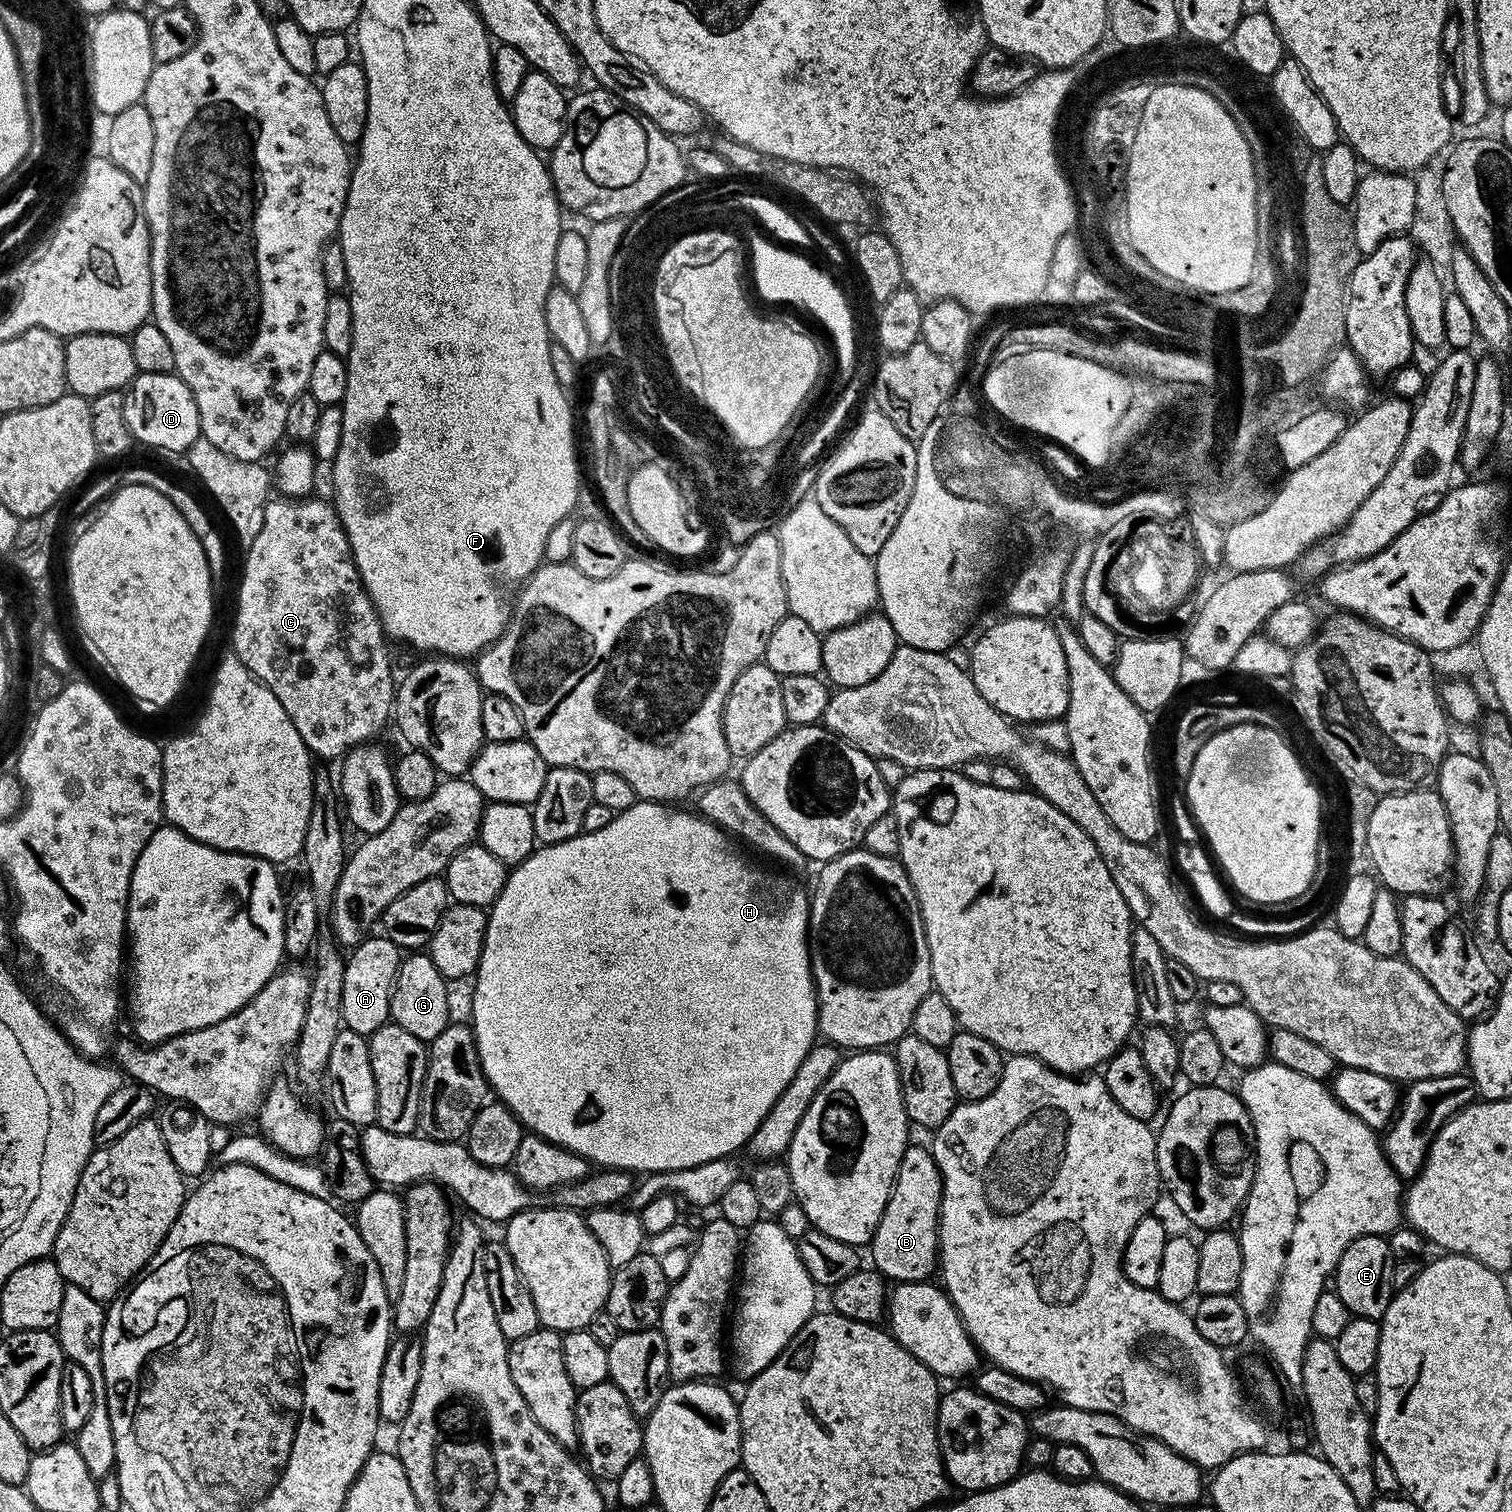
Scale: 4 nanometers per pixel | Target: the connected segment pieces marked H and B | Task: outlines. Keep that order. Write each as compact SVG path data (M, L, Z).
M638 802L638 803L636 803L636 804L635 804L635 805L634 805L634 806L630 806L630 807L629 807L629 808L628 808L628 809L627 809L627 810L625 810L625 811L624 811L624 812L618 812L618 813L615 813L615 815L613 815L613 818L612 818L612 821L611 821L611 822L610 822L610 826L605 826L605 827L604 827L604 828L603 828L603 829L602 829L602 830L594 830L594 831L593 831L593 832L586 832L586 831L581 831L581 833L580 833L580 835L579 835L579 836L575 836L575 837L574 837L574 838L570 838L570 839L569 839L569 840L567 840L567 841L566 841L566 842L558 842L558 843L557 843L557 844L545 844L545 845L543 845L543 846L540 846L540 847L537 847L537 849L536 849L536 851L535 851L535 852L533 852L533 853L532 853L532 855L530 855L530 856L527 856L527 857L526 857L526 859L525 859L525 860L524 860L524 861L523 861L523 862L522 862L522 863L521 863L521 864L517 864L517 865L515 865L515 867L513 867L513 868L512 868L512 869L511 869L511 871L509 871L509 874L508 874L508 881L507 881L507 882L506 882L506 886L502 886L502 894L498 894L498 898L497 898L497 899L496 899L496 901L494 901L494 902L493 902L493 904L492 904L492 906L491 906L491 909L490 909L490 911L489 911L489 912L488 912L488 925L487 925L487 926L486 926L486 934L485 934L485 935L484 935L484 945L483 945L483 946L482 946L482 954L481 954L481 955L480 955L480 964L479 964L479 966L477 966L477 967L476 967L476 971L475 971L475 973L474 973L474 981L475 981L475 980L476 980L476 985L474 985L474 986L473 986L473 988L472 988L472 1020L471 1020L471 1019L470 1019L470 1027L471 1027L471 1029L472 1029L472 1033L474 1033L474 1035L476 1035L476 1045L477 1045L477 1046L478 1046L478 1058L479 1058L479 1059L480 1059L480 1065L481 1065L481 1066L482 1066L482 1070L483 1070L483 1071L484 1071L484 1076L485 1076L485 1077L486 1077L486 1078L487 1078L487 1079L488 1079L488 1086L489 1086L489 1089L491 1089L491 1091L492 1091L492 1092L493 1092L493 1093L494 1093L494 1096L495 1096L495 1092L496 1092L496 1096L495 1096L495 1099L496 1099L496 1100L497 1100L497 1101L499 1101L499 1103L501 1103L501 1104L503 1104L503 1105L504 1105L504 1107L506 1107L506 1108L508 1108L508 1109L509 1109L509 1111L511 1111L511 1112L512 1112L512 1115L513 1115L513 1116L515 1116L515 1117L516 1117L516 1119L517 1119L517 1120L519 1120L519 1121L520 1121L520 1123L521 1123L521 1125L523 1125L523 1127L524 1127L524 1128L525 1128L525 1129L527 1129L527 1131L528 1131L528 1132L529 1132L529 1133L531 1133L531 1135L533 1135L533 1136L535 1136L535 1137L537 1137L537 1138L539 1138L539 1139L541 1139L541 1140L543 1140L543 1141L545 1141L545 1142L547 1142L547 1143L549 1143L549 1144L551 1144L551 1145L553 1145L553 1146L555 1146L555 1147L557 1147L557 1148L559 1148L559 1149L561 1149L561 1150L563 1150L563 1151L565 1151L565 1152L567 1152L567 1153L569 1153L569 1154L571 1154L571 1155L573 1155L573 1156L575 1156L575 1157L577 1157L577 1158L579 1158L579 1159L581 1159L581 1160L583 1160L583 1161L585 1161L585 1162L587 1162L587 1163L588 1163L588 1164L589 1164L589 1165L592 1165L592 1164L596 1164L596 1165L592 1165L592 1166L595 1166L595 1167L596 1167L596 1168L597 1168L597 1169L600 1169L600 1170L615 1170L615 1171L618 1171L618 1172L631 1172L631 1173L633 1173L633 1174L649 1174L649 1173L653 1173L653 1172L664 1172L664 1171L676 1171L676 1170L682 1170L682 1169L683 1169L683 1168L688 1168L688 1167L696 1167L696 1166L698 1166L698 1165L699 1165L699 1164L702 1164L702 1163L708 1163L708 1162L710 1162L710 1161L711 1161L711 1160L722 1160L722 1159L725 1159L725 1158L728 1158L728 1157L731 1157L731 1156L732 1156L732 1155L733 1155L733 1154L734 1154L734 1153L731 1153L731 1152L736 1152L736 1151L738 1151L738 1150L739 1150L739 1148L740 1148L740 1151L741 1151L741 1149L743 1149L743 1148L744 1148L744 1147L745 1147L745 1145L747 1145L747 1142L748 1142L748 1139L749 1139L749 1138L751 1138L751 1136L752 1136L752 1135L753 1135L753 1134L754 1134L754 1130L758 1130L758 1126L759 1126L759 1125L760 1125L760 1124L761 1124L761 1123L762 1123L762 1121L763 1121L763 1120L764 1120L764 1119L765 1119L765 1118L766 1118L766 1114L767 1114L767 1113L768 1113L768 1111L769 1111L769 1110L771 1110L771 1109L772 1109L772 1107L773 1107L773 1106L774 1106L774 1102L775 1102L775 1101L776 1101L776 1099L778 1099L778 1097L780 1097L780 1095L781 1095L781 1094L782 1094L782 1090L786 1090L786 1086L787 1086L787 1085L788 1085L788 1083L789 1083L789 1082L790 1082L790 1078L794 1078L794 1074L795 1074L795 1073L796 1073L796 1071L797 1071L797 1070L798 1070L798 1066L802 1066L802 1058L806 1058L806 1054L807 1054L807 1053L808 1053L808 1052L809 1052L809 1050L811 1050L811 1049L812 1049L812 1045L813 1045L813 1044L815 1044L815 1043L817 1043L817 1040L818 1040L818 1029L817 1029L817 1026L816 1026L816 1006L817 1006L817 1002L816 1002L816 986L815 986L815 984L813 984L813 983L812 983L812 967L811 967L811 966L810 966L810 958L809 958L809 957L808 957L808 914L809 914L809 911L810 911L810 896L809 896L809 893L808 893L808 892L807 892L807 891L806 891L806 892L805 892L805 893L804 893L804 892L803 892L803 890L802 890L802 889L800 889L800 888L796 888L796 884L795 884L795 882L794 882L794 881L792 881L792 880L787 880L787 878L786 878L786 877L784 877L784 876L775 876L775 874L774 874L774 873L772 873L772 872L763 872L763 870L762 870L762 869L760 869L760 868L755 868L755 866L754 866L754 865L752 865L752 864L751 864L751 862L750 862L750 861L748 861L748 860L747 860L747 858L746 858L746 857L744 857L744 856L743 856L743 854L742 854L742 853L740 853L740 852L739 852L739 850L738 850L738 849L736 849L736 848L735 848L735 846L736 846L736 847L737 847L737 845L736 845L736 844L735 844L735 843L734 843L734 840L733 840L733 837L731 837L731 836L729 836L729 835L728 835L728 833L727 833L727 832L725 832L725 831L724 831L724 829L722 829L722 828L720 828L720 827L719 827L719 826L717 826L717 825L716 825L716 824L712 824L712 823L711 823L711 822L710 822L710 821L708 821L708 820L705 820L705 819L704 819L704 817L703 817L703 816L701 816L701 815L699 815L699 814L697 814L697 813L696 813L696 812L695 812L695 811L692 811L692 812L693 812L693 813L692 813L692 812L671 812L671 810L670 810L670 809L668 809L668 808L671 808L671 807L669 807L669 805L668 805L668 804L667 804L667 803L664 803L664 802Z
M927 1147L904 1149L882 1218L870 1241L875 1271L892 1282L924 1282L938 1268L936 1223L940 1217L940 1171Z

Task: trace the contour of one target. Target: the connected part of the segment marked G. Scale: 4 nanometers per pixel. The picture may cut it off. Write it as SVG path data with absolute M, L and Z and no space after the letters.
M420 950L405 955L400 961L400 969L392 987L391 1023L402 1026L402 1030L425 1042L438 1038L438 1034L442 1034L442 1030L446 1030L450 1023L448 987L449 981L438 970L438 966L434 966L431 956Z

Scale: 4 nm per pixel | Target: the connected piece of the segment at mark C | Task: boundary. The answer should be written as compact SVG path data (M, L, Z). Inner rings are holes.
M276 498L269 499L266 506L266 514L262 518L262 530L258 530L258 538L254 538L254 542L247 545L246 552L248 557L244 560L244 573L240 576L240 597L236 600L236 621L232 624L232 648L231 651L241 660L246 666L246 670L250 670L259 680L268 687L270 694L274 694L274 698L278 698L278 702L282 702L282 710L286 710L286 714L290 714L290 722L294 722L294 730L298 730L298 734L302 734L302 742L306 742L309 752L313 757L319 758L320 756L324 760L336 760L348 755L353 748L358 748L362 744L375 741L376 735L383 730L394 716L394 701L396 698L396 690L398 687L397 681L392 681L392 656L388 653L388 647L390 647L389 641L386 639L384 630L380 626L380 618L376 614L375 608L372 606L372 599L368 597L368 591L364 589L364 583L360 581L360 575L358 574L358 566L354 562L354 554L350 550L350 542L346 538L346 530L342 526L342 522L338 518L335 507L327 499L324 500L312 500L313 498Z

